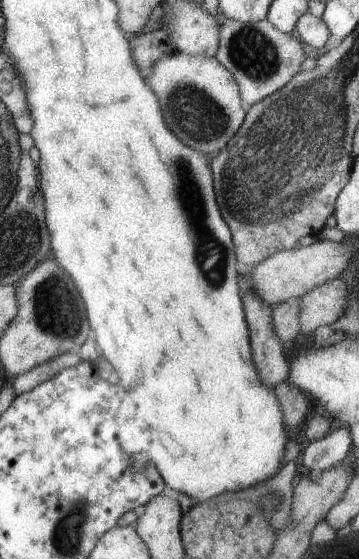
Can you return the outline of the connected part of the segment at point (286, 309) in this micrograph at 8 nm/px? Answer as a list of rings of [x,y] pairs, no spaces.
[[[298,298],[277,303],[271,309],[272,327],[278,339],[282,344],[285,344],[285,342],[287,342],[287,344],[293,342],[300,324],[298,319],[300,311]]]

